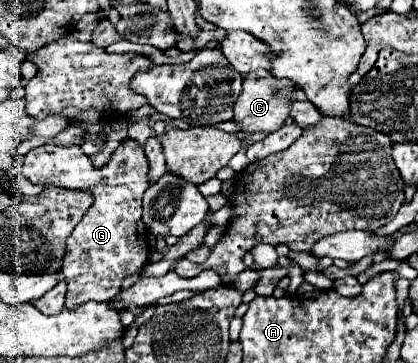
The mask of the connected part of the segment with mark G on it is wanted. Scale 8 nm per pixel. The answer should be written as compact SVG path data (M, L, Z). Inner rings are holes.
M127 138L119 144L119 148L111 154L109 162L103 164L101 168L93 166L91 156L83 154L81 146L55 146L55 144L45 144L39 146L35 150L31 150L25 156L25 178L31 184L39 184L39 186L61 186L61 188L69 188L69 190L87 190L93 196L93 204L91 208L85 212L83 220L75 226L75 230L71 232L71 236L67 238L67 246L65 246L65 256L63 256L63 264L61 264L61 274L65 276L67 282L67 296L65 296L65 308L73 308L79 306L87 300L113 300L115 294L121 288L121 280L129 274L141 272L143 264L149 258L149 232L145 228L145 224L141 222L141 198L143 192L149 188L149 160L143 152L143 148Z

